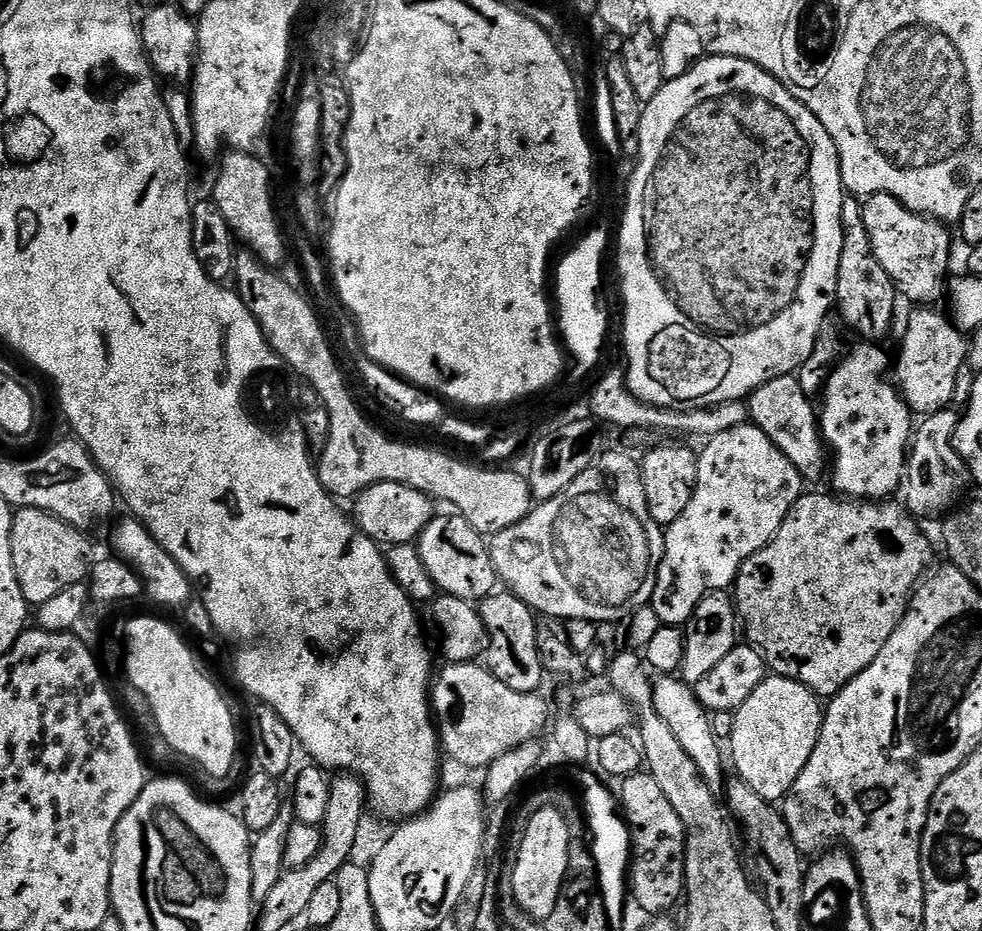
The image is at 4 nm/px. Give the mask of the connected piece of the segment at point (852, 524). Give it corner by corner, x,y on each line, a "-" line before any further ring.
810,492
801,494
798,502
794,502
790,514
786,514
775,538
765,548
755,552
740,567
734,585
734,599
738,620
742,625
743,639
764,655
769,669
777,676
788,676
792,680
802,682
802,686
806,686
821,698
831,698
841,692
855,676
862,674
862,670
866,670
866,666
870,666
870,662
874,662
874,658
878,658
882,646
886,646
890,634
894,634
894,630
900,625
900,620
908,610
908,602
914,589
919,585
925,573
929,571
928,563
932,560
932,544
924,537
923,530
919,528
921,525
913,519
903,503
865,502
841,498
836,494
823,496
820,492

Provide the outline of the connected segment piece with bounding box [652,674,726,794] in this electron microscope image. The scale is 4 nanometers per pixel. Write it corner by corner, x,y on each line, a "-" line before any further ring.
671,674
661,675
653,683
652,689
654,690
654,706
658,714
662,714
662,722
670,726
674,738
682,742
686,754
694,758
694,766
698,766
698,770
702,770
702,778
706,778
706,786
710,786
710,790
714,793
723,793
726,788
726,775
724,776
726,760
725,757
724,760
720,757
722,744
717,740
714,730
711,729
712,717
702,706
702,702
698,702
693,685
686,684
683,679

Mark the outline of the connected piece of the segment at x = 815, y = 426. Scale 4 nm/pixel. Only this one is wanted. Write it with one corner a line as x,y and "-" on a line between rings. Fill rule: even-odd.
795,375
774,378
758,386
758,390
752,392
746,403
751,423
760,428
762,434
766,434
766,438
770,438
770,442
774,442
774,446
778,446
778,450
790,458
790,462
794,462
805,481
812,482
823,472
825,475
830,460
826,455
824,437
820,435
817,409
812,409
811,402
804,397
803,386
796,379

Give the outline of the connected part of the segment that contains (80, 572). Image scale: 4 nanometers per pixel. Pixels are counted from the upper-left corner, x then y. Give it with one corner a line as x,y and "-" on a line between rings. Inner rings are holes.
21,508
12,517
12,557
24,599
39,606
67,587
85,583
94,563
92,544
85,533
48,512

